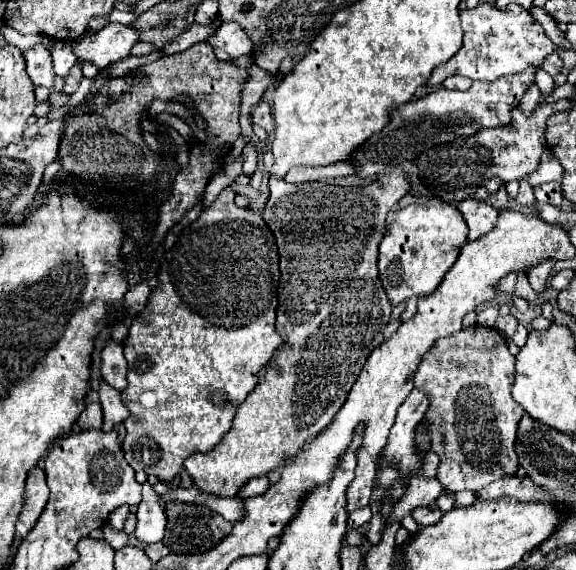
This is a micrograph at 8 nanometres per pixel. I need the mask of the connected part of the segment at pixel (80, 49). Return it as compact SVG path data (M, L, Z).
M110 23L94 37L84 35L72 43L72 51L78 61L90 61L98 67L106 67L120 59L130 57L130 49L140 41L140 31L132 25Z

